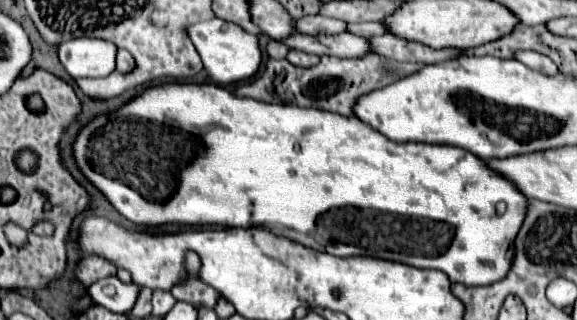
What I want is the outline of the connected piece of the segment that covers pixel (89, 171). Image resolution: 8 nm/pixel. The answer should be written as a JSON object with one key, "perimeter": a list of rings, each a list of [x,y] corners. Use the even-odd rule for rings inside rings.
{"perimeter":[[[162,84],[148,88],[144,94],[122,106],[118,112],[110,114],[108,120],[104,116],[92,120],[82,128],[78,140],[74,142],[74,156],[82,170],[82,174],[108,198],[108,202],[130,222],[138,226],[160,226],[160,224],[222,224],[222,226],[264,226],[276,236],[284,236],[288,240],[306,244],[312,250],[326,252],[332,256],[372,256],[392,262],[402,262],[414,268],[434,268],[448,274],[452,282],[460,282],[466,286],[486,286],[502,280],[512,266],[514,260],[514,238],[518,228],[522,226],[522,218],[526,218],[528,198],[510,182],[502,178],[496,170],[480,160],[478,156],[462,150],[458,146],[448,144],[424,144],[424,142],[404,142],[398,144],[388,140],[378,130],[370,128],[356,116],[330,114],[316,108],[298,108],[290,104],[266,104],[250,98],[238,98],[230,94],[226,88],[216,84]],[[506,202],[504,218],[498,216],[496,204]]]}

